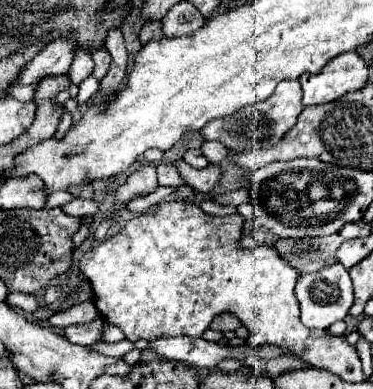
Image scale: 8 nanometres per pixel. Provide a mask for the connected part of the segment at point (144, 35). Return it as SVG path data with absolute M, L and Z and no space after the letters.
M160 23L144 25L140 31L140 45L146 45L148 41L154 41L154 39L162 39L160 37Z

